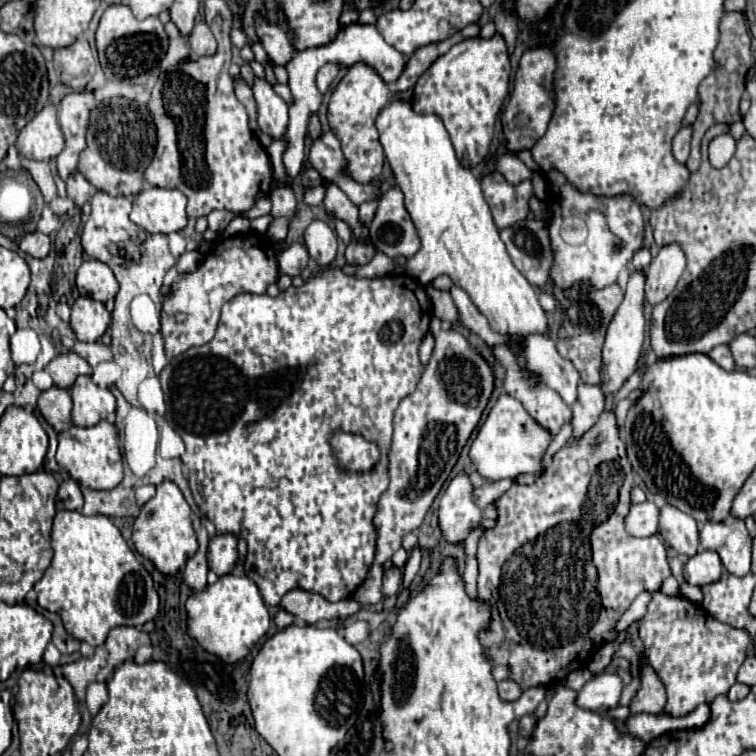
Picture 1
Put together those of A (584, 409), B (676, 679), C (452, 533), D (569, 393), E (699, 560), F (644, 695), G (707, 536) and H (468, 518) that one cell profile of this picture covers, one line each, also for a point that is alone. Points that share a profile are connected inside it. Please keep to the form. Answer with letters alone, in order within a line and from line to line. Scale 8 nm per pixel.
A
B
C H
D
E
F
G

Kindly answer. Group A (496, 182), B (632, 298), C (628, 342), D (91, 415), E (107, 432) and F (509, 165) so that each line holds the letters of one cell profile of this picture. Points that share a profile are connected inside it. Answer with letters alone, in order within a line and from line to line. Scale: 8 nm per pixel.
A
B C
D
E
F

